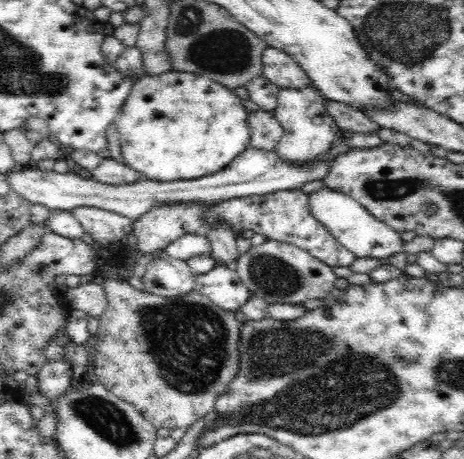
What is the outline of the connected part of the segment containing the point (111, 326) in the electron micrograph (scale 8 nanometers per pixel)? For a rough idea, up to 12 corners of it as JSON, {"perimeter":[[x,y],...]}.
{"perimeter":[[100,281],[98,383],[187,429],[239,372],[242,324],[195,289]]}

